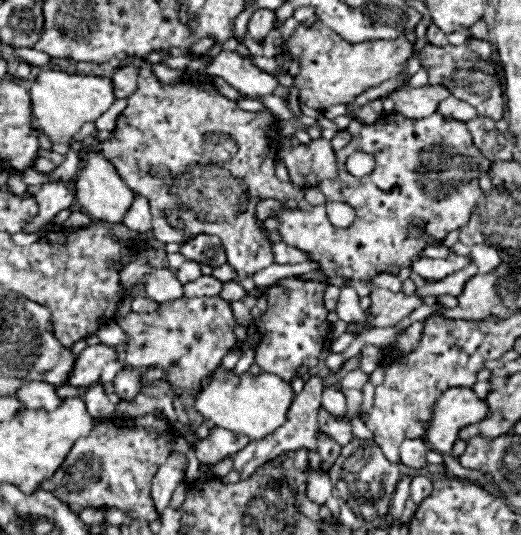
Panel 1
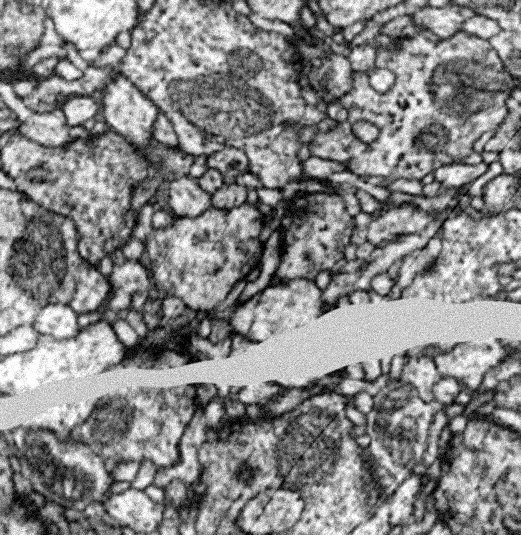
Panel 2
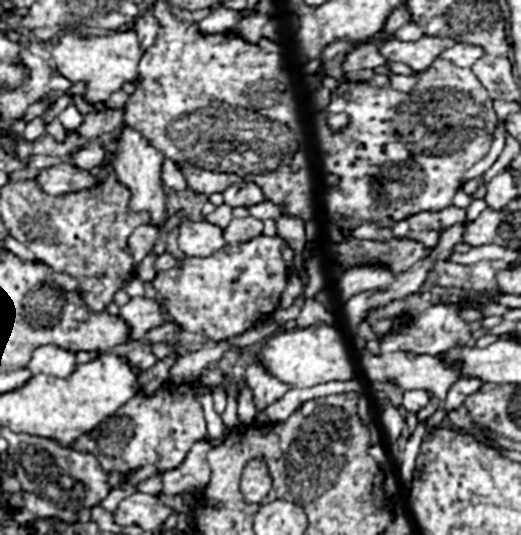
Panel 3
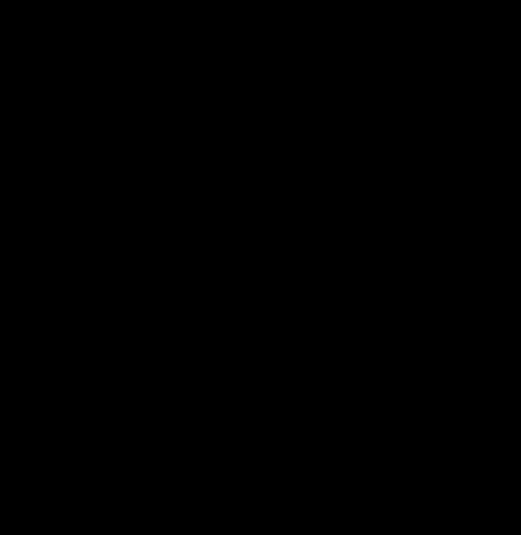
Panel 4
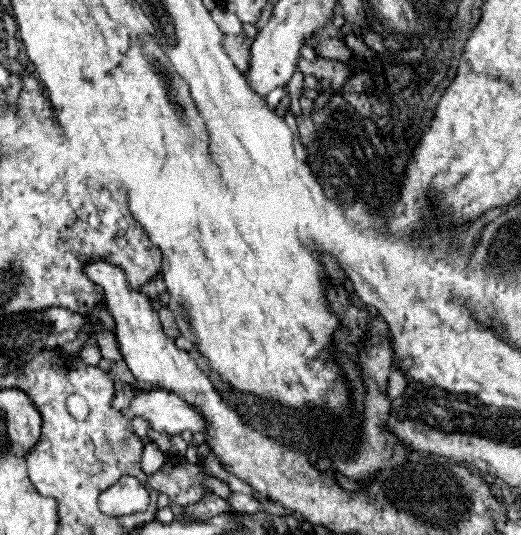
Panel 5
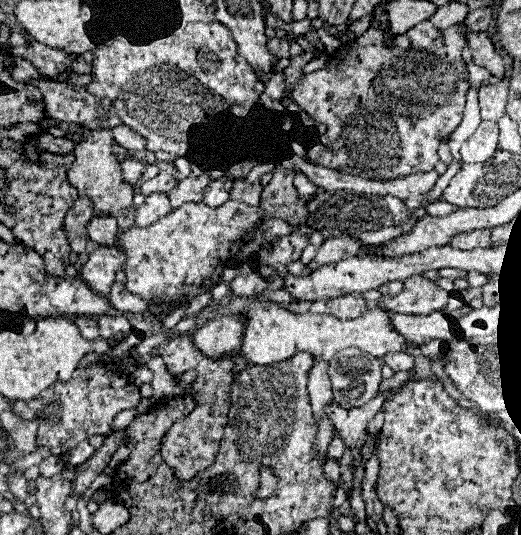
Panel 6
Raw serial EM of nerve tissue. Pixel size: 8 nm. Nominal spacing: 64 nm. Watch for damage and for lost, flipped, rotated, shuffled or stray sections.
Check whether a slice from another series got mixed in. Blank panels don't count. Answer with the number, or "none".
5

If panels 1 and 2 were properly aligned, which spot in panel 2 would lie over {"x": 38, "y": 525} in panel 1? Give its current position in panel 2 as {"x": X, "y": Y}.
{"x": 71, "y": 481}

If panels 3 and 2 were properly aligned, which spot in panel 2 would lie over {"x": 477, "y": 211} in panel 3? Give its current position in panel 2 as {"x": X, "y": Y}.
{"x": 497, "y": 167}

